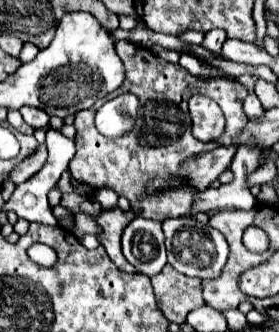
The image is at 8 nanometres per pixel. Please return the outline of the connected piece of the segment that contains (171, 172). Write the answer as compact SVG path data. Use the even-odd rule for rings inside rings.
M128 39L124 41L116 41L116 53L118 57L124 61L126 65L126 79L122 83L122 87L118 89L118 93L136 93L142 101L142 111L144 115L138 117L138 123L134 127L132 133L128 133L126 137L120 139L108 139L104 135L100 135L100 131L94 127L94 111L100 107L100 103L96 103L96 107L90 109L82 109L80 113L76 113L76 121L74 127L78 131L76 137L76 155L70 161L70 173L74 179L88 183L96 189L108 187L112 191L116 191L120 197L126 197L130 201L130 205L136 209L136 215L142 215L146 219L154 219L154 221L164 221L164 217L178 217L178 215L188 215L192 213L192 201L196 197L196 189L192 189L192 185L188 185L188 181L184 181L184 177L180 177L180 165L192 157L196 157L196 153L206 153L208 149L216 149L216 147L228 147L228 145L236 145L238 135L244 131L244 125L248 123L244 111L242 111L242 101L248 95L246 87L238 83L238 81L229 81L222 78L202 79L202 77L194 77L190 75L184 67L180 67L178 63L166 63L162 59L158 59L156 55L152 55L150 49L140 47ZM192 95L204 95L214 99L220 109L224 111L226 117L226 131L220 137L220 141L212 141L212 143L200 143L196 137L192 137L190 133L190 121L188 121L188 99ZM152 177L164 177L164 181L168 181L168 189L164 189L164 193L144 193L144 185L148 181L152 181Z

